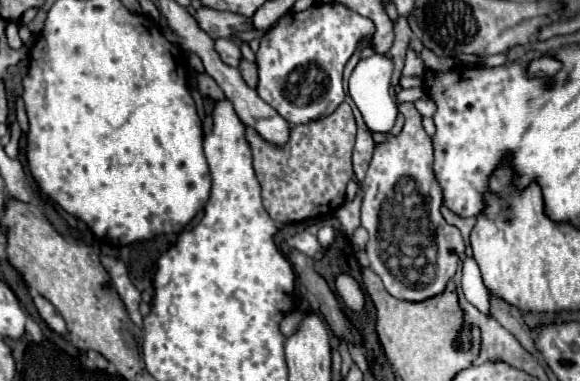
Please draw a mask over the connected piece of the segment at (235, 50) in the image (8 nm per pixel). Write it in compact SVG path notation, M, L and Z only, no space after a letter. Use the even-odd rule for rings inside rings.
M217 39L215 41L215 51L219 53L221 61L227 63L227 65L231 65L231 67L237 67L239 61L241 61L239 47L233 41L229 41L229 39Z

